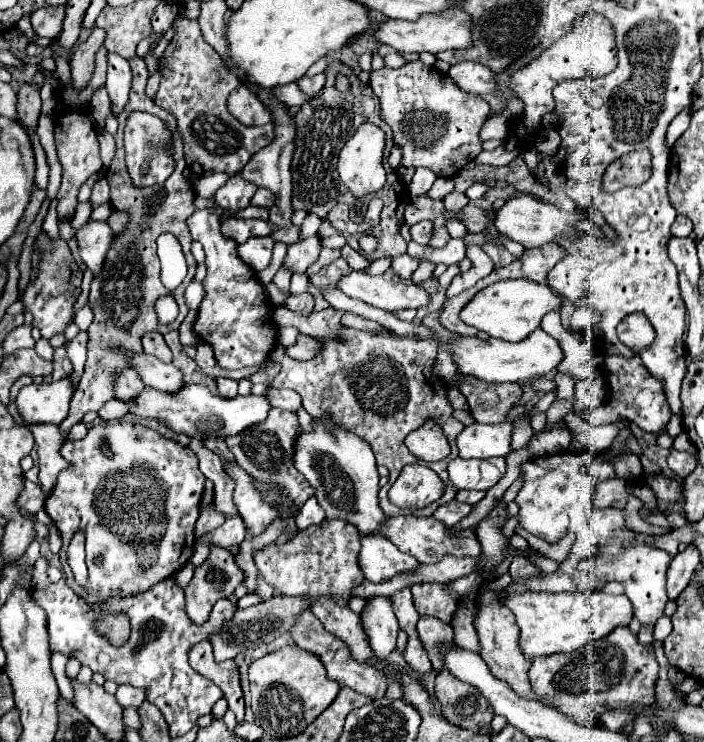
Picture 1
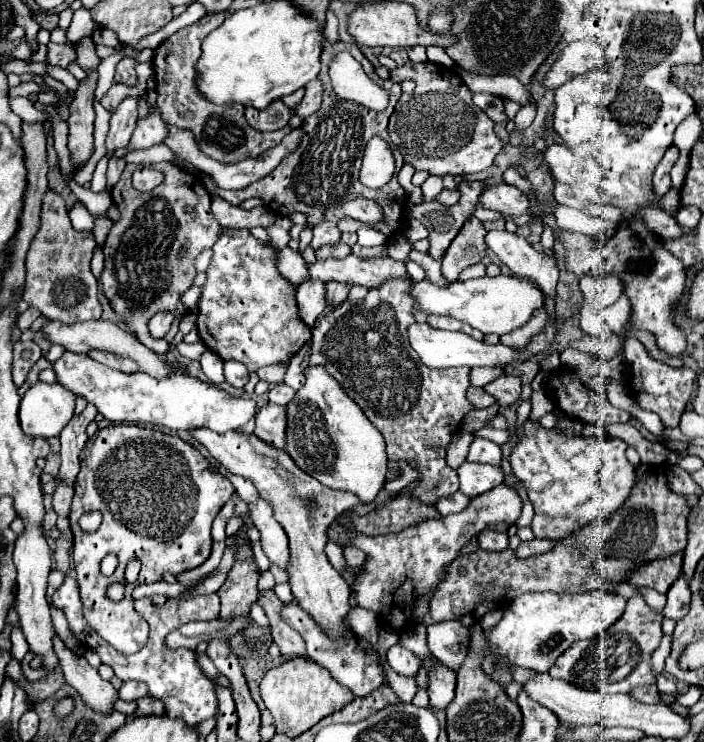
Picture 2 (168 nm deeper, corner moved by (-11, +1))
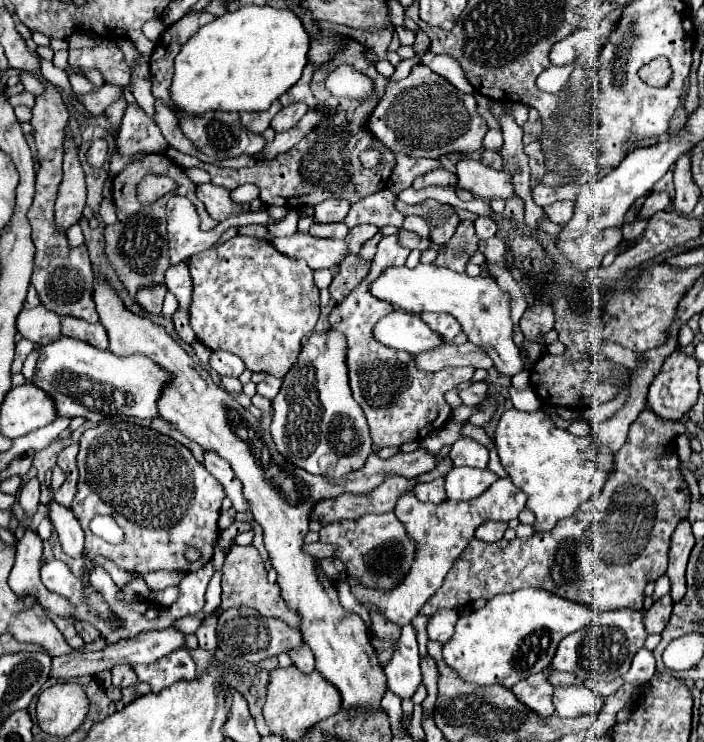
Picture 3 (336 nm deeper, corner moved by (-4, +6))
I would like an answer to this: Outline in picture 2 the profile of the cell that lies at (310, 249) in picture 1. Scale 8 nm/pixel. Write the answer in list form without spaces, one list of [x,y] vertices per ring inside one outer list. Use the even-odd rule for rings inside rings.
[[[329,208],[323,216],[323,220],[313,226],[313,240],[311,240],[311,246],[317,250],[319,246],[325,246],[325,244],[335,244],[339,238],[341,238],[341,232],[337,228],[337,222],[339,222],[339,216],[335,214],[333,208]]]

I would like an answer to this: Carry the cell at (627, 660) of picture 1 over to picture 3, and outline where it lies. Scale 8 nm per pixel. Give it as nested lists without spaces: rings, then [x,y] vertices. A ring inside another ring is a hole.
[[[628,607],[602,613],[600,625],[592,623],[592,627],[576,631],[560,641],[558,651],[552,659],[552,667],[556,671],[574,673],[578,683],[594,679],[612,681],[616,677],[622,677],[630,669],[632,657],[640,647],[644,647],[644,641],[648,637],[644,627],[644,615],[646,609],[628,609]]]

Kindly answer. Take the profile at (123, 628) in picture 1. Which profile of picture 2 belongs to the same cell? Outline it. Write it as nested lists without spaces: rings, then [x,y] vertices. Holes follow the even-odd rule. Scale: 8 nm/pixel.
[[[113,424],[101,428],[95,436],[87,440],[81,452],[81,472],[75,482],[75,496],[73,496],[69,522],[71,522],[73,536],[77,536],[73,544],[73,560],[75,560],[75,572],[81,590],[83,616],[103,640],[107,640],[115,650],[123,654],[139,652],[145,646],[149,634],[149,624],[133,608],[133,598],[131,598],[133,584],[125,580],[127,562],[131,558],[141,560],[141,572],[137,584],[147,584],[147,582],[161,580],[165,572],[177,576],[185,570],[197,568],[211,554],[211,544],[213,544],[211,522],[225,506],[225,502],[231,500],[235,490],[221,472],[211,472],[209,464],[211,462],[197,448],[193,448],[189,442],[177,436],[169,436],[153,428],[129,426],[129,424]],[[95,510],[101,512],[103,522],[95,532],[87,534],[81,530],[79,518],[85,512],[95,512]],[[107,554],[115,554],[119,560],[117,572],[111,578],[105,578],[99,572],[99,564]],[[115,582],[125,584],[125,596],[121,602],[113,602],[107,598],[107,588]]]

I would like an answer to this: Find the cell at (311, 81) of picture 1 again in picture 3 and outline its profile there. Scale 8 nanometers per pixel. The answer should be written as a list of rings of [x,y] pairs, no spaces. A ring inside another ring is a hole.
[[[300,101],[300,103],[292,103],[292,105],[284,107],[280,113],[276,113],[276,117],[272,119],[270,127],[272,127],[276,133],[286,131],[288,127],[294,127],[294,125],[302,119],[302,115],[304,115],[306,111],[308,111],[308,105],[306,105],[304,101]]]

